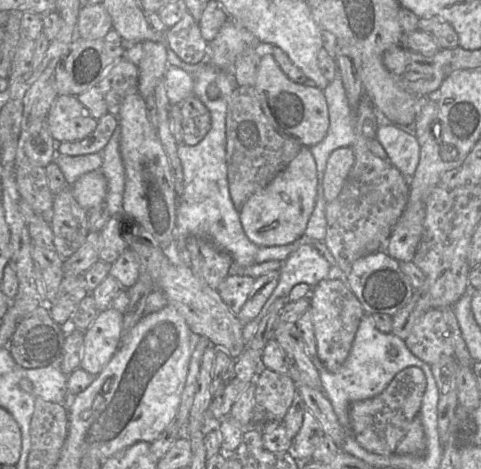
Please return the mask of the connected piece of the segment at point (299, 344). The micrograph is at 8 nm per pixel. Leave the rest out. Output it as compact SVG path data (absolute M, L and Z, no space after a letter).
M280 322L276 324L272 338L278 343L285 355L285 361L288 368L287 375L297 384L297 396L302 399L307 409L314 414L325 434L337 444L341 444L345 439L345 436L348 435L348 430L340 424L331 402L321 391L320 372L305 350L300 331L293 323Z

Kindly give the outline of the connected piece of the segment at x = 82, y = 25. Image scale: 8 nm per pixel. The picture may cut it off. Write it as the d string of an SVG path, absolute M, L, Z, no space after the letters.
M101 3L82 6L78 13L73 39L103 38L112 29L112 18Z

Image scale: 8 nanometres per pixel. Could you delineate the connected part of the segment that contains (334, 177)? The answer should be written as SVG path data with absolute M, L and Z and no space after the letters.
M351 147L334 150L328 158L325 171L319 183L318 195L330 203L341 192L354 165L355 157Z

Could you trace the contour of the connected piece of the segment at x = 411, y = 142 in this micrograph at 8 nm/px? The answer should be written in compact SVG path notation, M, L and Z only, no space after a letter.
M389 122L379 126L375 139L385 150L390 163L406 179L411 178L420 160L420 143L413 132Z

